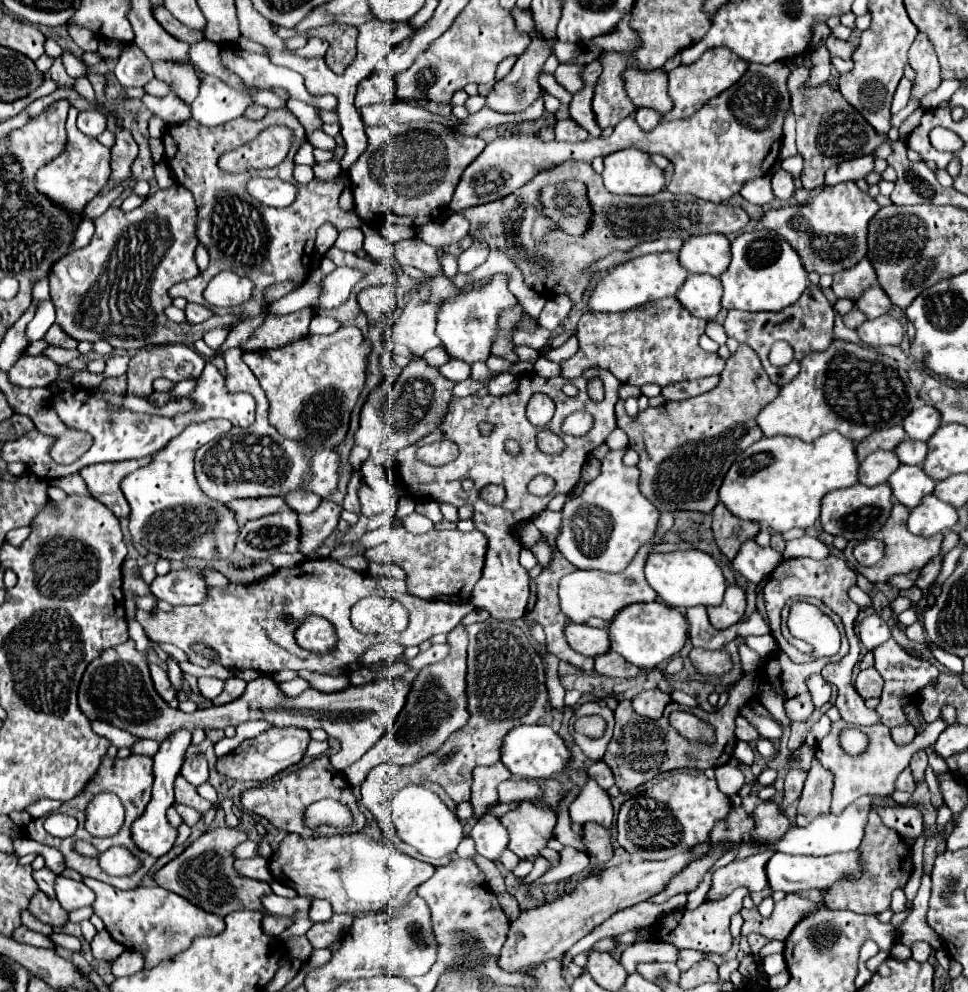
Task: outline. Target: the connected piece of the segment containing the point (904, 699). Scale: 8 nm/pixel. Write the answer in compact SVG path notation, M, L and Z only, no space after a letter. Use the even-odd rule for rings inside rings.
M888 640L886 644L878 646L874 650L874 658L876 658L876 670L882 674L884 678L884 692L880 696L880 704L876 706L876 712L880 716L880 722L888 728L894 726L902 726L902 724L910 724L904 706L910 702L916 702L920 690L930 684L932 678L936 678L940 672L936 666L932 666L928 660L920 660L916 656L910 656L902 646L898 646L894 640Z

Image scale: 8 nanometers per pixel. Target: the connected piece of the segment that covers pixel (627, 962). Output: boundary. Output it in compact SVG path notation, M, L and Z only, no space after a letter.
M644 942L644 944L632 944L622 952L622 966L628 974L636 972L638 962L676 962L678 960L678 948L668 942Z

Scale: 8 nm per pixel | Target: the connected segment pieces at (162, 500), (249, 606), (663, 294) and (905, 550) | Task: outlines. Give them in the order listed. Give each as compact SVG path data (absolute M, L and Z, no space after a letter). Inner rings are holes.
M208 420L202 424L190 424L180 436L168 442L166 448L152 456L152 464L128 474L122 482L124 496L132 508L130 532L134 542L142 544L148 552L168 558L230 558L234 554L236 536L240 524L232 510L218 500L208 500L196 482L194 474L194 452L208 444L212 438L226 434L232 428L228 420Z
M316 558L316 560L304 560L294 568L280 568L272 576L268 576L262 582L252 584L252 586L230 584L224 590L222 588L210 588L208 598L200 606L176 606L172 612L156 612L154 616L138 610L138 622L146 630L148 638L152 638L154 642L170 642L170 644L182 648L188 654L190 662L198 664L198 666L210 666L210 664L216 662L216 664L220 664L228 670L256 670L260 674L262 672L274 674L274 672L280 672L280 670L286 670L286 668L290 668L290 670L312 670L312 672L328 674L334 668L358 662L358 658L372 644L382 642L382 638L378 638L378 636L360 634L350 622L350 608L360 598L376 596L376 592L378 592L376 578L370 578L368 574L346 568L332 558ZM310 614L318 614L318 616L330 620L336 626L338 646L336 646L334 652L320 656L320 654L314 654L314 652L306 652L296 644L294 632L304 622L304 618L310 616ZM194 644L204 644L204 646L212 648L216 652L216 656L206 658L206 656L194 652Z
M662 252L662 254L646 254L634 260L628 260L614 270L610 270L596 286L588 306L590 310L606 310L606 312L624 312L636 306L642 306L652 300L676 296L680 286L684 284L688 270L678 262L676 252Z
M894 504L892 514L890 514L886 526L876 532L876 538L880 538L880 540L886 544L886 556L884 556L878 564L866 568L866 566L860 566L860 564L856 562L856 558L852 556L852 544L848 544L846 550L844 550L844 556L846 556L846 560L850 562L850 566L852 566L856 572L864 574L864 576L866 576L870 582L874 582L874 584L878 584L878 582L884 584L884 582L888 582L888 578L892 578L892 576L896 576L896 574L908 574L908 572L912 572L912 570L922 570L922 564L928 564L934 556L940 554L940 544L942 544L942 538L944 538L944 536L942 536L942 534L934 534L934 536L928 536L928 538L924 538L924 536L914 536L914 534L908 532L906 520L908 520L908 508L902 506L902 504Z

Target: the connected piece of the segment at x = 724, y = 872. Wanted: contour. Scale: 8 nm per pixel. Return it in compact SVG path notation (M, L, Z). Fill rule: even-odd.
M760 852L752 854L744 860L736 860L728 866L722 866L712 876L712 888L708 890L708 900L720 900L734 892L740 886L746 886L750 892L760 892L768 886L768 876L764 872L764 866L768 860L776 854L772 852Z

